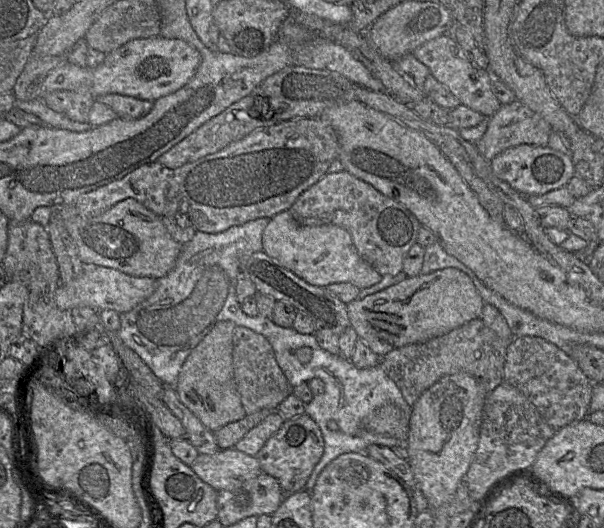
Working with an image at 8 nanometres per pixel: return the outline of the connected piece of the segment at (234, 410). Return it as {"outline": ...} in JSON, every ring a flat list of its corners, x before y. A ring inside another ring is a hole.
{"outline":[[230,320,216,323,190,352,175,384,180,401,212,432,247,415,234,382,232,352,235,327]]}

